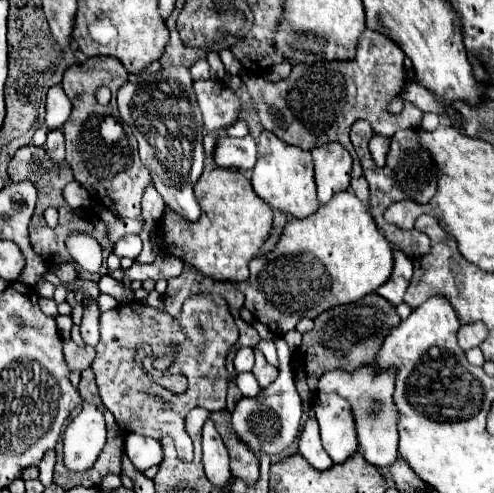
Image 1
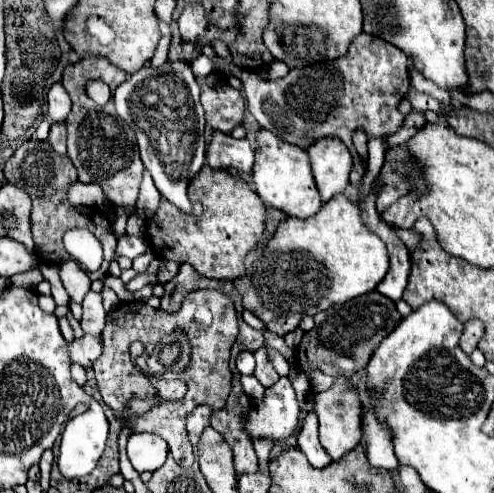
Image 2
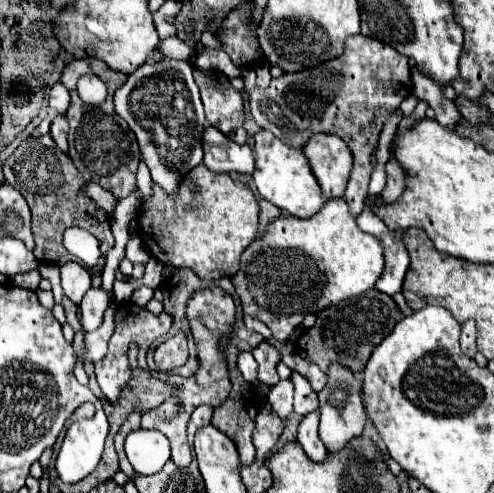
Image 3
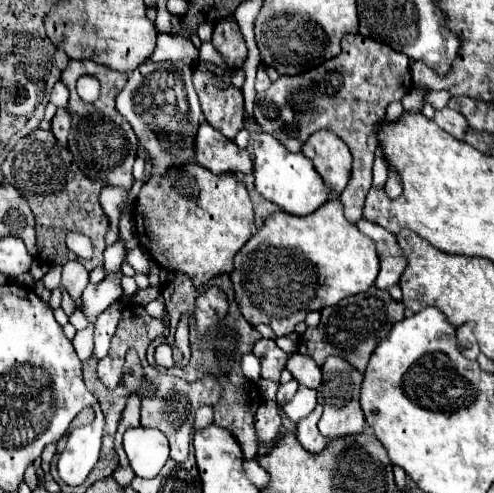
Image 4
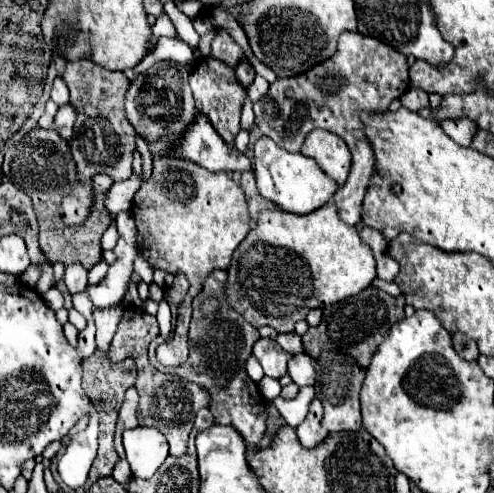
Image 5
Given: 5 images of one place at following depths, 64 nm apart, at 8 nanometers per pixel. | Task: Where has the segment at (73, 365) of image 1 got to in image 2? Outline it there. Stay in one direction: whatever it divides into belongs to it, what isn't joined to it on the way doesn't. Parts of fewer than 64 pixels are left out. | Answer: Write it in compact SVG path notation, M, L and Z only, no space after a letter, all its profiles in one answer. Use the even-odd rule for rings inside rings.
M84 336L82 340L74 340L70 344L70 348L72 348L72 352L68 352L70 360L74 364L80 364L80 366L88 368L100 356L100 338Z

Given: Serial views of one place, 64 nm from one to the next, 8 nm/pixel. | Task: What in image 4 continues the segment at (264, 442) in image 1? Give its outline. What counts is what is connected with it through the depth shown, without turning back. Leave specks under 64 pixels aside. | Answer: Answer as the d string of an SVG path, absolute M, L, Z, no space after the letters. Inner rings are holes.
M290 380L286 384L280 384L278 388L278 394L276 394L276 402L282 406L282 404L288 404L292 398L294 398L294 392L298 388L298 382L296 380Z

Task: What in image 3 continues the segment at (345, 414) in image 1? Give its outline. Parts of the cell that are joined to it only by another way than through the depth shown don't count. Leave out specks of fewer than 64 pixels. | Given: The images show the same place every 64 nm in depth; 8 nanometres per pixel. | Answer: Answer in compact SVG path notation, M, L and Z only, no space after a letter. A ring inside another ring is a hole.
M334 364L328 372L326 388L322 392L318 392L318 398L320 398L320 408L318 408L320 410L320 440L332 454L340 452L350 440L358 438L364 430L368 414L366 414L366 408L360 398L360 388L362 388L362 382L356 380L356 376L352 372Z

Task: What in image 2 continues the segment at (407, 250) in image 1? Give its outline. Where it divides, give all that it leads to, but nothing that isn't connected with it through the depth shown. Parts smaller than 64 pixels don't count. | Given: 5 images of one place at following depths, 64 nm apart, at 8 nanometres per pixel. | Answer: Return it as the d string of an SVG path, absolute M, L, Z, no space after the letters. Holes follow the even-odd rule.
M392 228L392 230L398 234L400 240L404 240L404 244L406 244L406 248L408 248L410 254L418 248L418 244L420 244L422 238L420 238L416 232L412 232L412 230L402 230L402 228Z

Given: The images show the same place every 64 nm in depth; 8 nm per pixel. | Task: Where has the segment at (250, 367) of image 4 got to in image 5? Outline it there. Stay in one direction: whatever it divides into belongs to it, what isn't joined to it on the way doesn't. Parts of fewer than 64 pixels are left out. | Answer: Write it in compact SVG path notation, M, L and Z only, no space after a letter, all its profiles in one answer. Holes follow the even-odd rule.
M254 356L248 358L248 362L246 362L246 372L248 372L248 376L250 376L254 382L260 382L262 376L264 376L260 362L258 362Z

